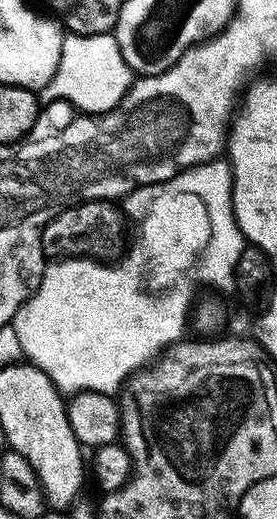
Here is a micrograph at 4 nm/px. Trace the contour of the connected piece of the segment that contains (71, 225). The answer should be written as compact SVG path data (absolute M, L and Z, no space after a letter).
M108 200L81 202L54 216L46 223L42 232L42 248L45 255L52 260L90 258L103 264L119 259L125 253L124 222L126 223L126 218L119 209L116 211L112 206L115 205Z

